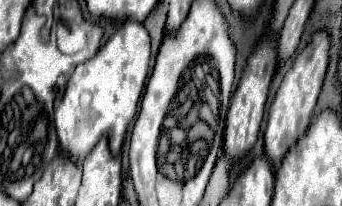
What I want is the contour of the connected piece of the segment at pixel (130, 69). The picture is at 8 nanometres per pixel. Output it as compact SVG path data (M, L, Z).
M129 19L97 51L89 63L81 63L69 77L65 95L55 103L55 127L59 147L73 159L83 161L101 137L109 139L111 153L121 155L125 133L137 113L145 89L151 59L151 37L143 23Z

